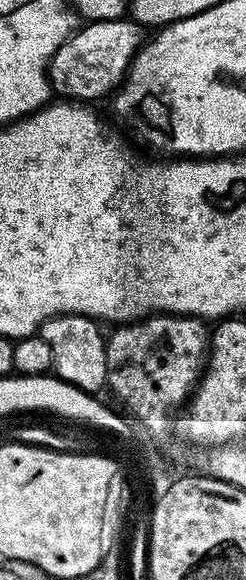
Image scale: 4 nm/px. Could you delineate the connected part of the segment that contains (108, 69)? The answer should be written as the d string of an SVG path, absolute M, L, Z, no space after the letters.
M128 16L105 22L89 22L81 27L77 34L76 31L69 33L68 39L57 48L49 60L47 72L53 91L61 99L92 104L95 98L107 99L120 89L134 56L146 41L146 30L141 23Z

